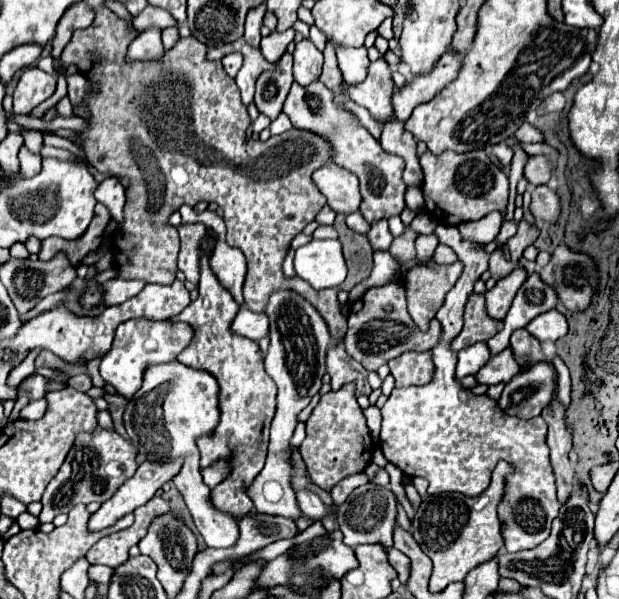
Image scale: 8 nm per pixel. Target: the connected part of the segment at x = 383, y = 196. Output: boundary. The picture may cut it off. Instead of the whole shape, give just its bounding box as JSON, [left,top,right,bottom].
[283,81,407,223]

